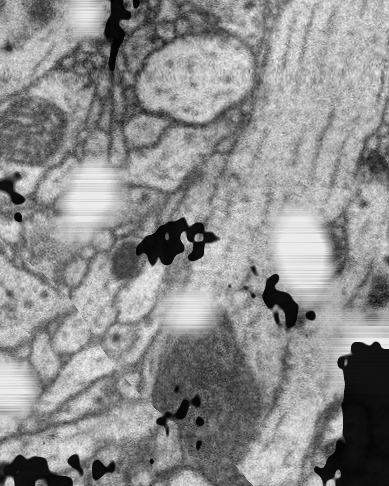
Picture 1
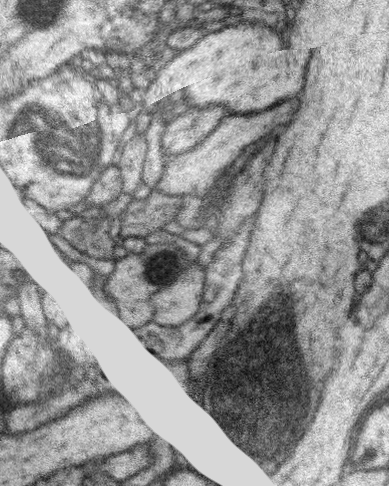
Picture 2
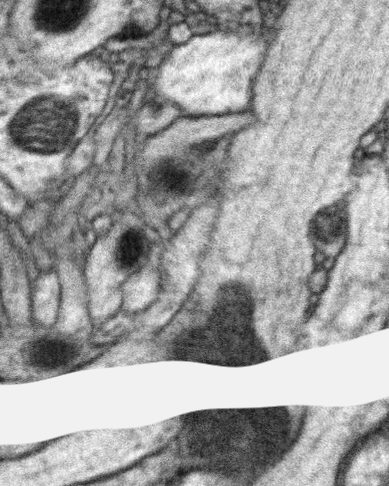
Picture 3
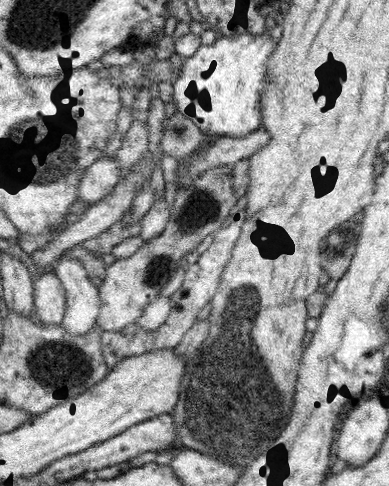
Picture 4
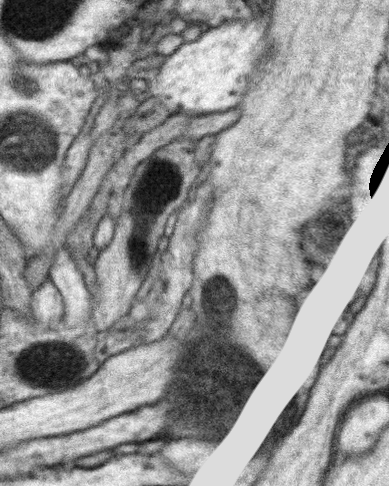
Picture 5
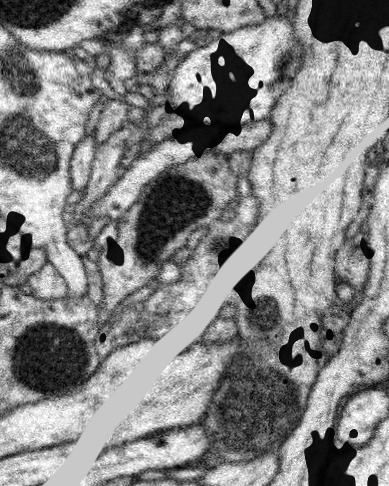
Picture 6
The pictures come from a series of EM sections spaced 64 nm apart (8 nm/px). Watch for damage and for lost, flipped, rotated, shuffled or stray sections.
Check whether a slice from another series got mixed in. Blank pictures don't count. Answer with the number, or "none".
none

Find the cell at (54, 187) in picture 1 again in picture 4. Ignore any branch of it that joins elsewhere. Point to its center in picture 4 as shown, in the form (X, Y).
(96, 186)

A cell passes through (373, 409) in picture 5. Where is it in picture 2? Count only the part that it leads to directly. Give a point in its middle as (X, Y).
(379, 438)

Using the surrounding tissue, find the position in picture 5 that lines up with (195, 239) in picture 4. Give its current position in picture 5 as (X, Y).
(160, 219)

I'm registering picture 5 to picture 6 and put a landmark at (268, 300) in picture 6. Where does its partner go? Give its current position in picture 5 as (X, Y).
(219, 280)

